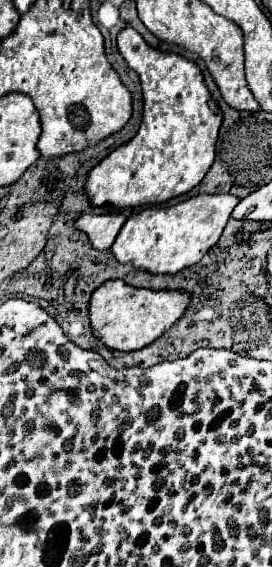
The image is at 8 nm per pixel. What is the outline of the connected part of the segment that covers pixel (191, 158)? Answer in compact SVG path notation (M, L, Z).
M132 27L118 33L118 49L126 63L140 75L144 121L132 141L112 151L90 171L86 193L94 207L110 205L124 209L166 203L194 189L208 173L224 115L212 99L204 75L194 61L178 53L152 49Z

